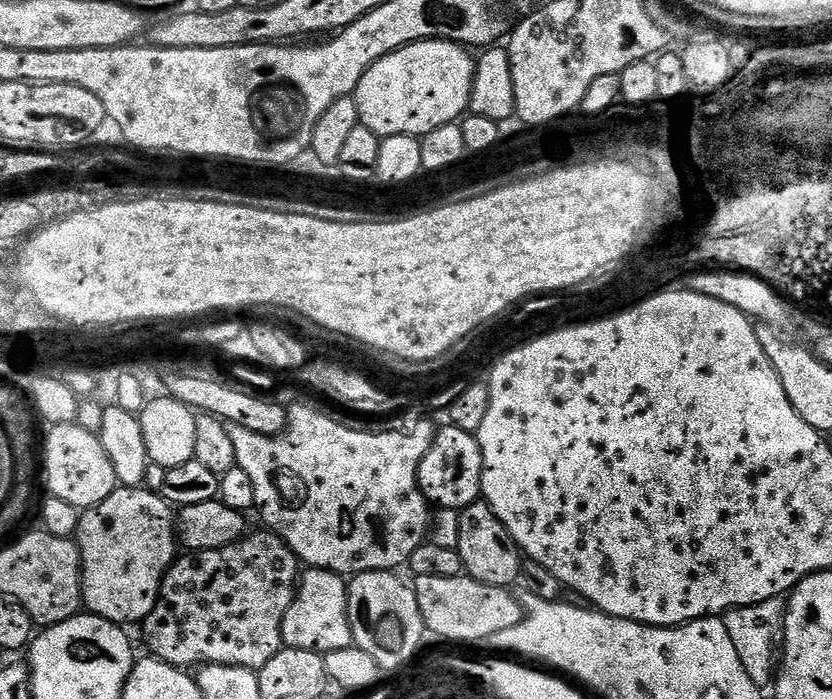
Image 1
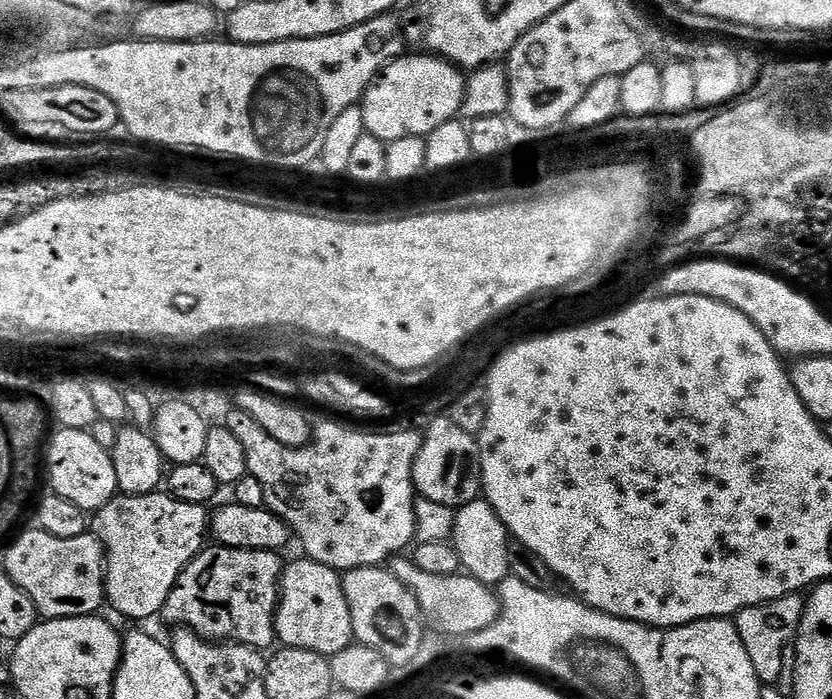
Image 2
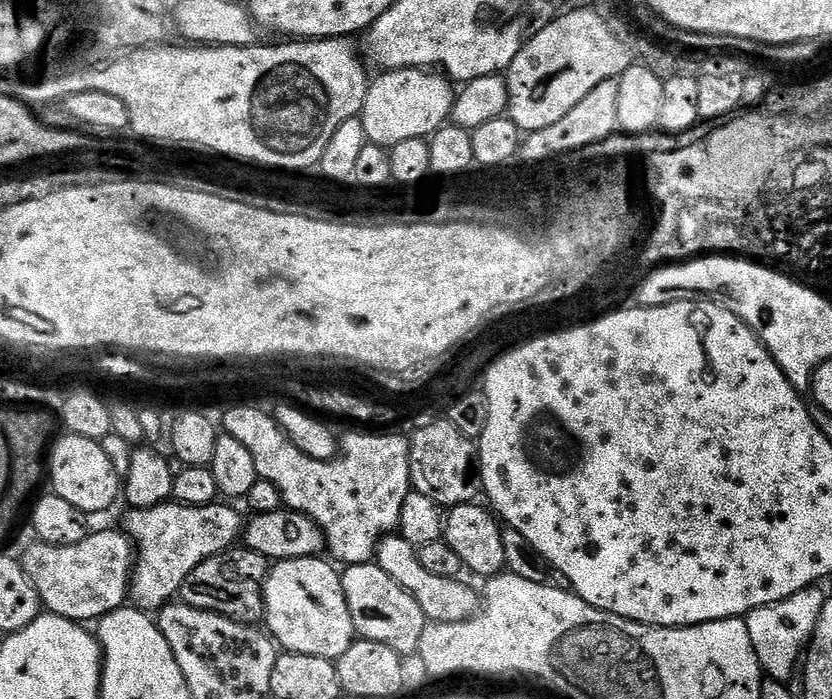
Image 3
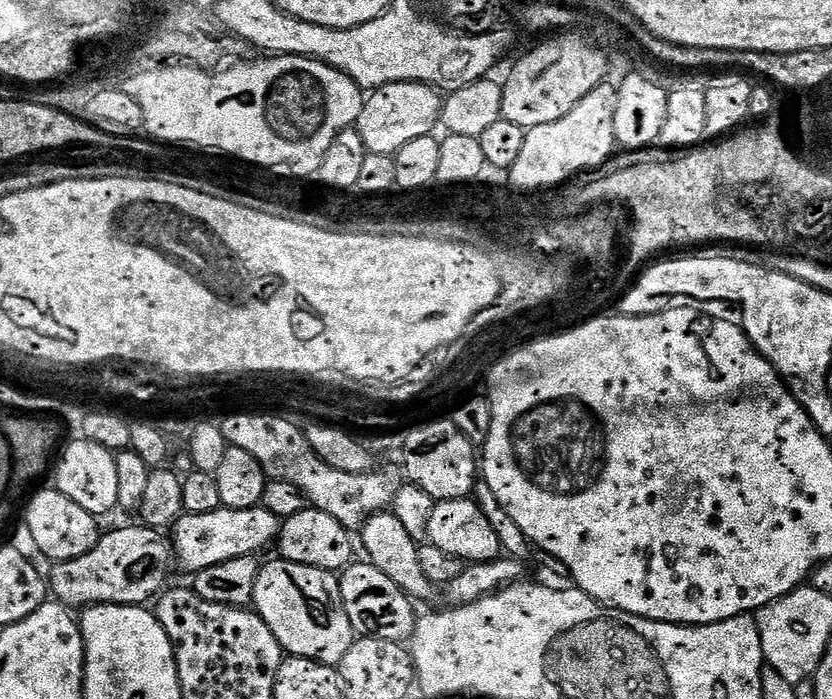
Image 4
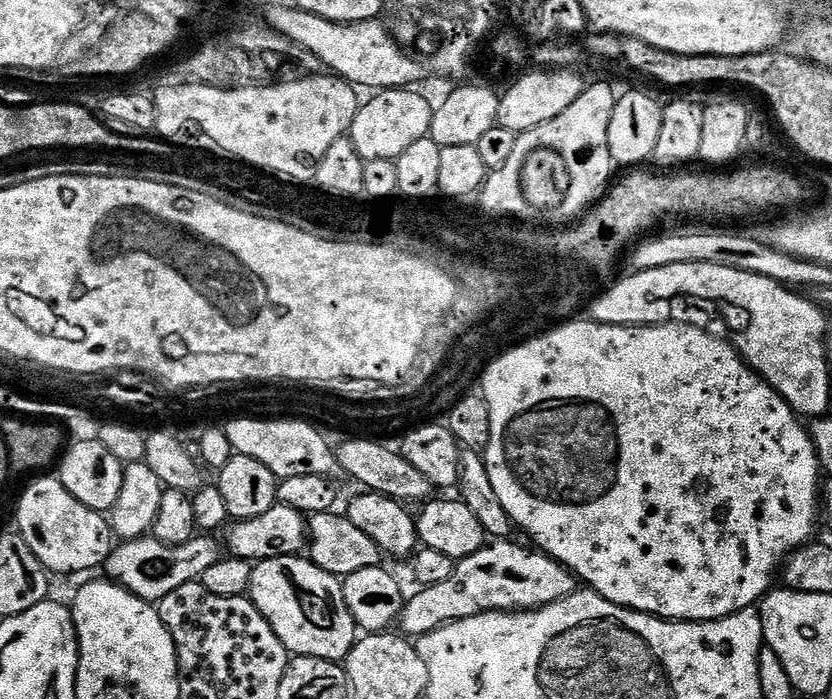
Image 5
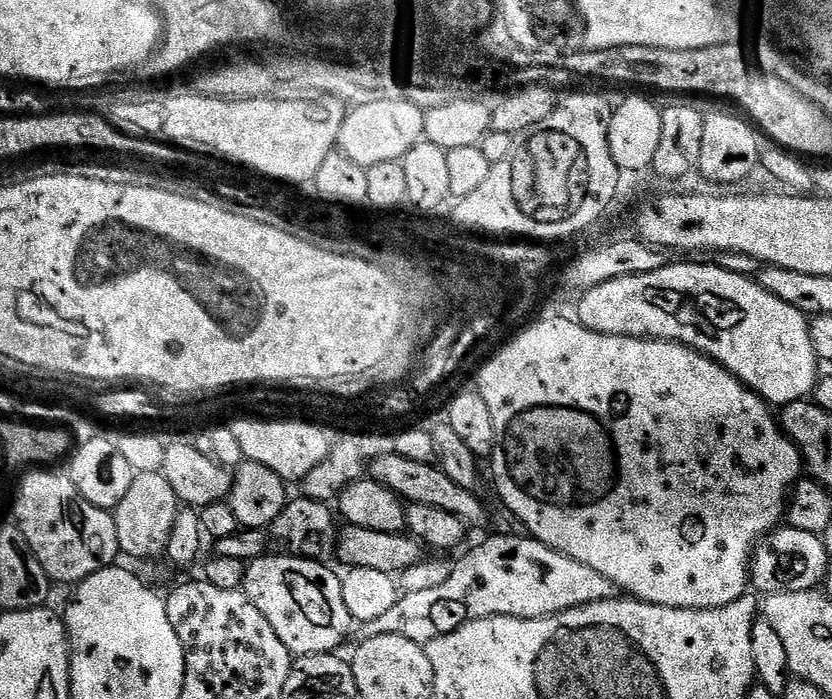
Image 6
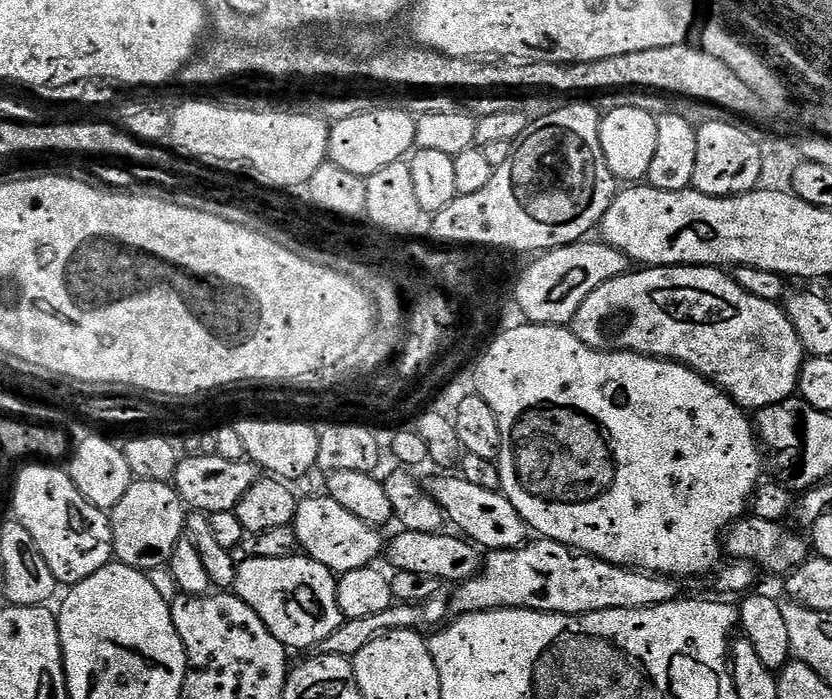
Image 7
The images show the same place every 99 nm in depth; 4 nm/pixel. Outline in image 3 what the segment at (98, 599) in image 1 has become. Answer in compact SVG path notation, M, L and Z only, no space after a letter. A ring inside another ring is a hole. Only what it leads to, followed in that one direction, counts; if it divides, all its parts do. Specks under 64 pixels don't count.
M167 502L153 508L131 509L122 525L124 535L134 545L131 603L141 612L159 613L165 604L171 604L179 597L182 582L186 582L206 558L214 558L233 547L241 539L246 520L231 507L235 508L228 502L201 508Z

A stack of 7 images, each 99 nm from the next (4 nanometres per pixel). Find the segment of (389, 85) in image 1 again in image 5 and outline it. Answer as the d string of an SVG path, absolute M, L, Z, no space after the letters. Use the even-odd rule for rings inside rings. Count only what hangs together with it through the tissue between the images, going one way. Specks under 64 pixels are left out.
M390 88L377 91L369 100L365 99L361 103L360 109L356 112L356 117L350 129L350 135L354 142L354 150L364 161L366 160L397 160L409 146L414 146L422 137L429 135L432 130L433 108L427 104L420 95L414 94L411 88Z

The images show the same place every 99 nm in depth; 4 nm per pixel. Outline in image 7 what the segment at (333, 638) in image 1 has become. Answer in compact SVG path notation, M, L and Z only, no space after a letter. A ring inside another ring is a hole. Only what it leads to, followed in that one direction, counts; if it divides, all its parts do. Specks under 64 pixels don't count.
M303 554L286 558L258 558L249 555L236 565L235 595L239 596L262 622L289 650L315 649L334 630L338 630L345 618L338 606L337 577L326 566L314 562Z

